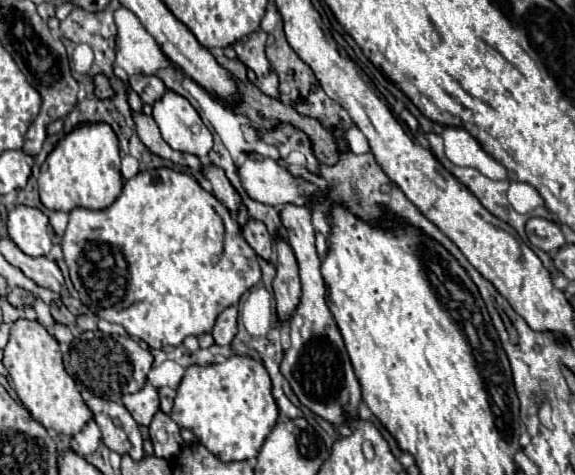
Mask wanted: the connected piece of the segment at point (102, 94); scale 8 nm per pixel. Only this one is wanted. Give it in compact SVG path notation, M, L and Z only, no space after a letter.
M95 74L93 84L95 84L93 94L95 94L97 100L109 100L109 98L115 96L115 90L111 88L111 82L109 82L109 78L105 74Z

